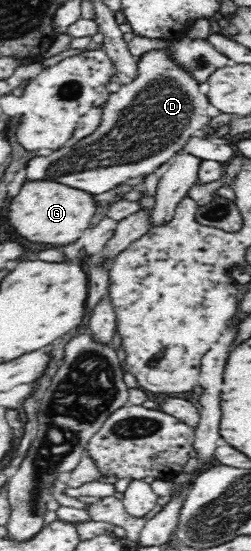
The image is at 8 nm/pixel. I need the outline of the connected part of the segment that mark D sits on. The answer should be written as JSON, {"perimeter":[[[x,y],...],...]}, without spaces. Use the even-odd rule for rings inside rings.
{"perimeter":[[[168,40],[168,46],[164,46],[164,48],[154,48],[154,50],[148,50],[148,52],[144,52],[142,56],[138,56],[138,65],[137,65],[137,76],[130,82],[130,84],[126,84],[121,86],[118,92],[114,92],[114,94],[110,94],[108,101],[106,104],[100,106],[102,110],[102,120],[100,123],[100,127],[90,136],[86,136],[82,141],[78,142],[73,147],[62,147],[58,150],[52,151],[50,154],[37,154],[34,158],[31,158],[27,164],[25,165],[26,177],[24,179],[24,183],[30,181],[39,181],[39,180],[50,180],[60,184],[65,184],[66,186],[77,188],[83,190],[84,192],[88,192],[91,195],[108,193],[114,186],[118,186],[118,184],[127,184],[128,186],[134,186],[143,182],[144,177],[148,176],[148,174],[152,174],[156,168],[158,168],[164,162],[168,162],[174,154],[177,154],[179,151],[183,152],[183,148],[186,145],[186,142],[199,134],[204,134],[205,131],[210,127],[210,124],[213,124],[213,120],[208,116],[208,106],[210,106],[209,99],[205,94],[202,94],[199,90],[200,83],[188,73],[188,70],[184,69],[182,65],[178,65],[176,61],[173,59],[173,54],[171,54],[171,50],[173,49],[174,40]]]}

